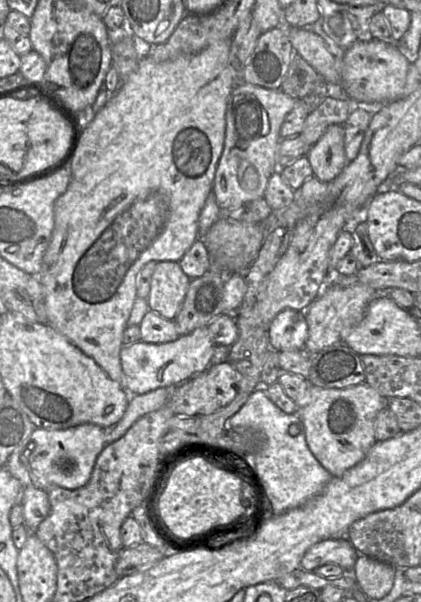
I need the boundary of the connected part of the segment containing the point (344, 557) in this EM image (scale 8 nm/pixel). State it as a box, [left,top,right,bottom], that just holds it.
[300,538,360,573]

